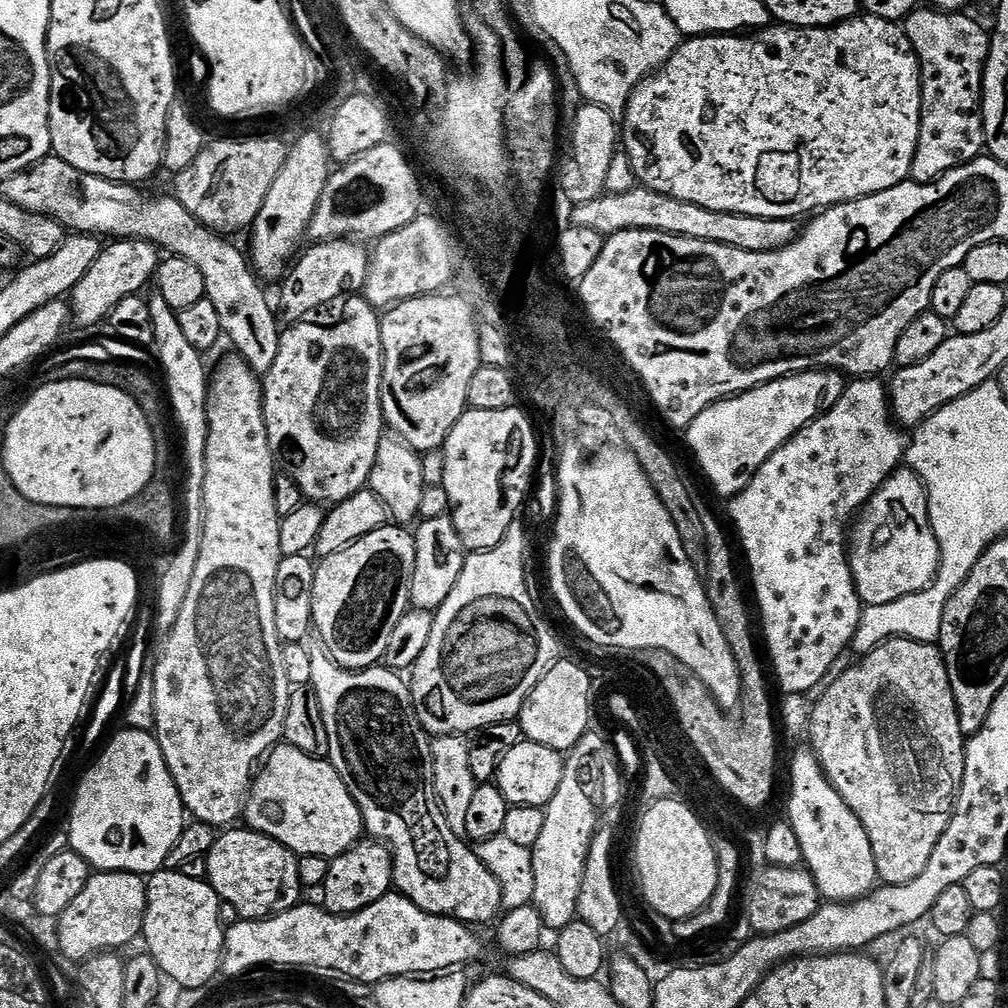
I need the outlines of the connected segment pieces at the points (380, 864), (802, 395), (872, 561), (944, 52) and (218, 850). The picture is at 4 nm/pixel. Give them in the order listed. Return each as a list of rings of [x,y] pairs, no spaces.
[[[364,838],[349,852],[335,856],[330,861],[326,882],[322,889],[322,895],[324,895],[322,907],[325,912],[339,916],[354,914],[358,910],[378,902],[378,898],[387,896],[389,892],[393,891],[393,888],[392,853],[388,845],[375,838]]]
[[[835,370],[794,372],[771,380],[748,392],[740,392],[710,405],[686,429],[688,444],[702,471],[723,498],[731,498],[746,490],[757,468],[781,448],[794,434],[803,430],[821,412],[833,408],[842,398],[846,380]]]
[[[907,466],[901,467],[868,499],[850,532],[848,561],[860,603],[864,606],[886,606],[932,585],[936,571],[940,569],[940,547],[928,521],[928,491],[917,472]]]
[[[921,6],[902,22],[920,63],[920,133],[918,150],[914,154],[911,179],[918,184],[933,184],[950,170],[969,164],[985,151],[984,114],[984,64],[988,60],[990,47],[989,29],[984,29],[976,20],[964,12],[938,12],[931,6]]]
[[[240,826],[217,835],[216,844],[206,855],[206,861],[212,871],[212,889],[227,907],[229,904],[237,912],[235,915],[239,919],[264,920],[267,916],[289,912],[301,903],[302,885],[296,853],[260,832]]]

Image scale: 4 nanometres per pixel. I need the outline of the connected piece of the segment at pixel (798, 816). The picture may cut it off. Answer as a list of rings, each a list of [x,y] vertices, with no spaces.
[[[811,750],[798,753],[792,760],[792,789],[788,792],[786,819],[794,826],[798,842],[802,842],[804,864],[815,878],[825,901],[857,900],[877,887],[878,877],[870,838],[862,822],[858,822],[854,810],[850,810],[838,790],[834,790],[822,770],[820,759]]]

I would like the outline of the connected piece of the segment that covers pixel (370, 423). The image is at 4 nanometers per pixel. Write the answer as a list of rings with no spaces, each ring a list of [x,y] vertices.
[[[349,295],[315,318],[305,318],[281,331],[278,358],[274,358],[274,366],[262,376],[264,421],[273,453],[288,463],[287,475],[298,482],[309,501],[335,506],[356,492],[365,491],[378,458],[380,440],[386,435],[380,397],[383,377],[380,316],[363,295]]]

